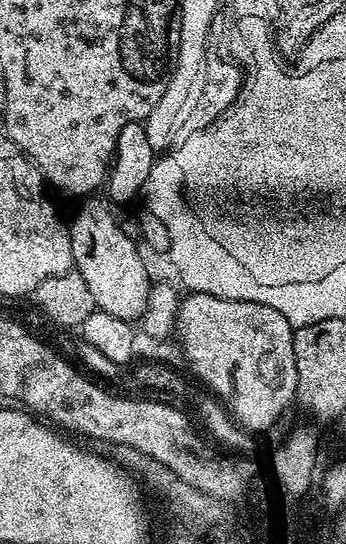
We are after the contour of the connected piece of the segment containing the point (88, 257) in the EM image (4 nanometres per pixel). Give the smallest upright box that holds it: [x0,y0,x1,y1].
[68,199,149,322]

